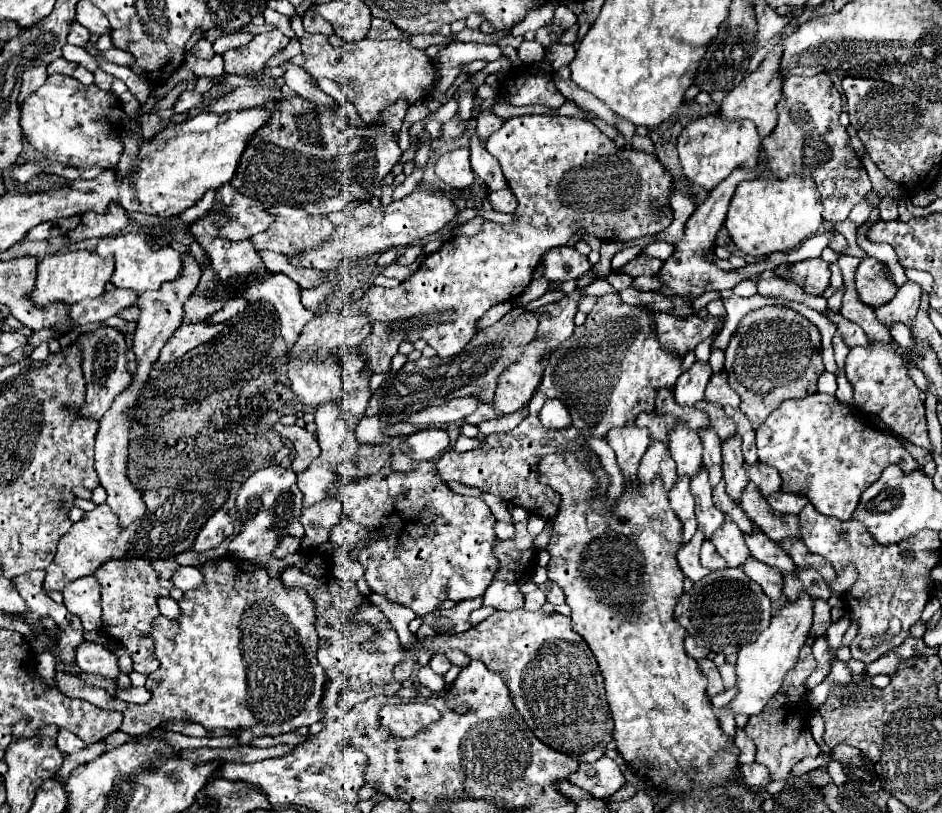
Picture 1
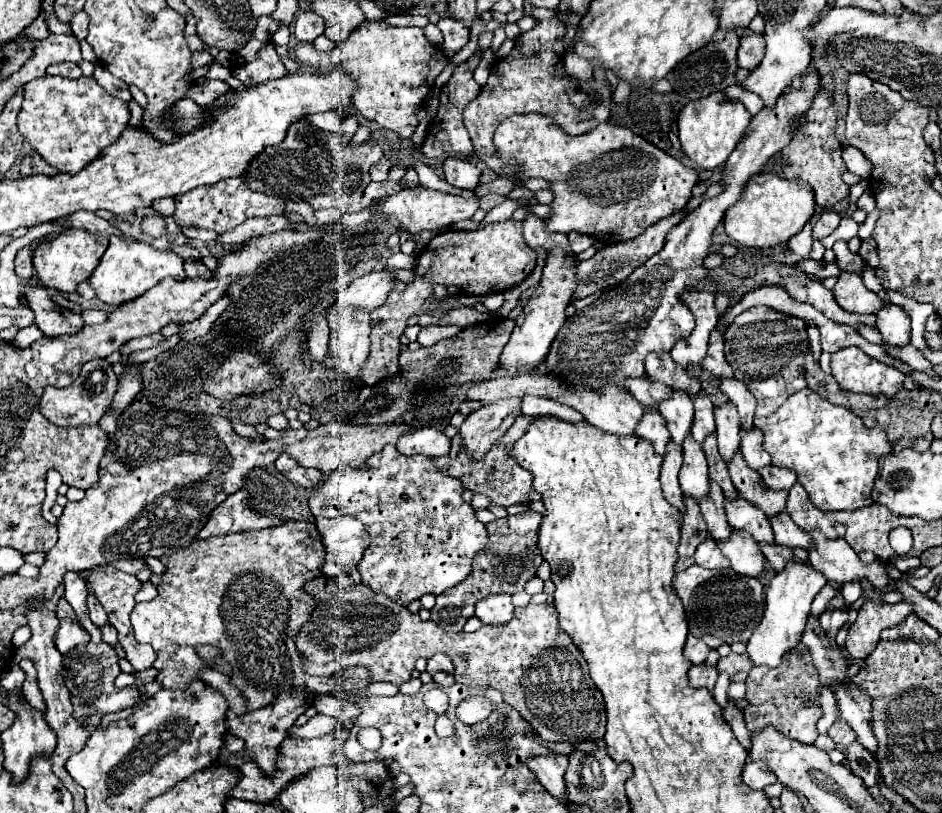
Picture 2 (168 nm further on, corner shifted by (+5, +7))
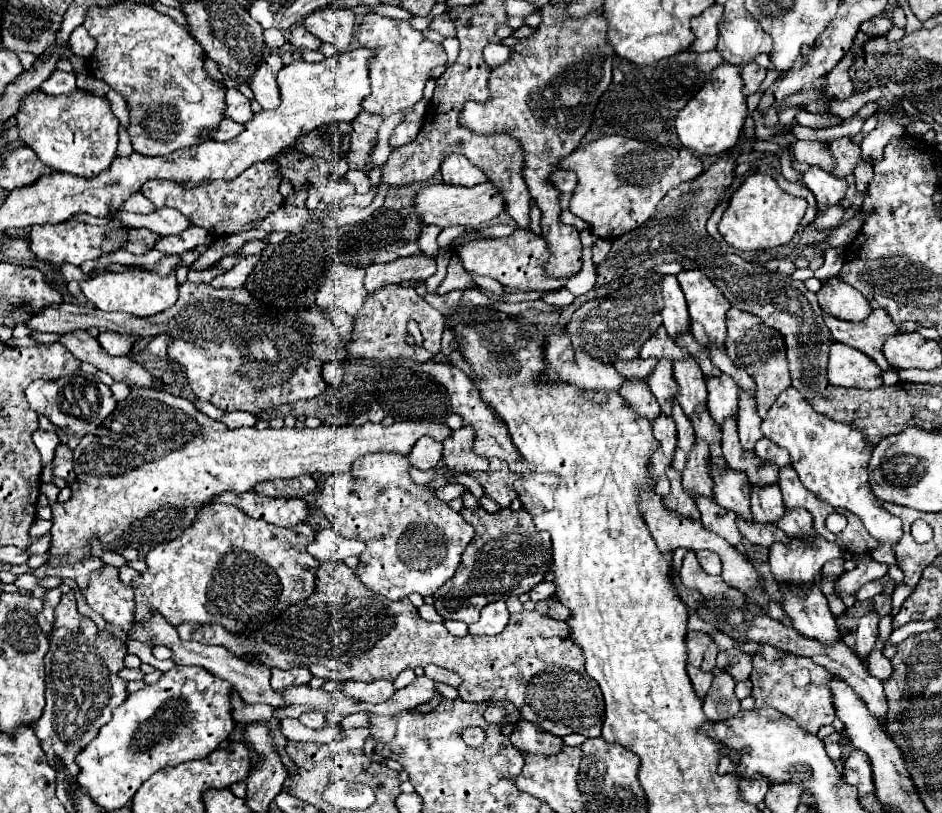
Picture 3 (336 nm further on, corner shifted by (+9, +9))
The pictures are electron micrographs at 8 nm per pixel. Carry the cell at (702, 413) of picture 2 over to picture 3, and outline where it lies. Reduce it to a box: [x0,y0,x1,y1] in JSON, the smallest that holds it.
[673,356,707,418]

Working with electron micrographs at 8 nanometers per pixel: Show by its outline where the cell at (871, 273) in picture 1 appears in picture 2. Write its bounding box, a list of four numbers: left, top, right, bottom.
[833,272,883,314]

